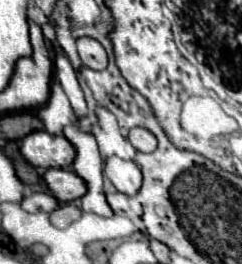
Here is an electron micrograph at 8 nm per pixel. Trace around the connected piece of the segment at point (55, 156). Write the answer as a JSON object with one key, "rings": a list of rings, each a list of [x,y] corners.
{"rings":[[[32,132],[20,144],[20,154],[40,168],[66,168],[74,160],[74,148],[64,136]]]}

